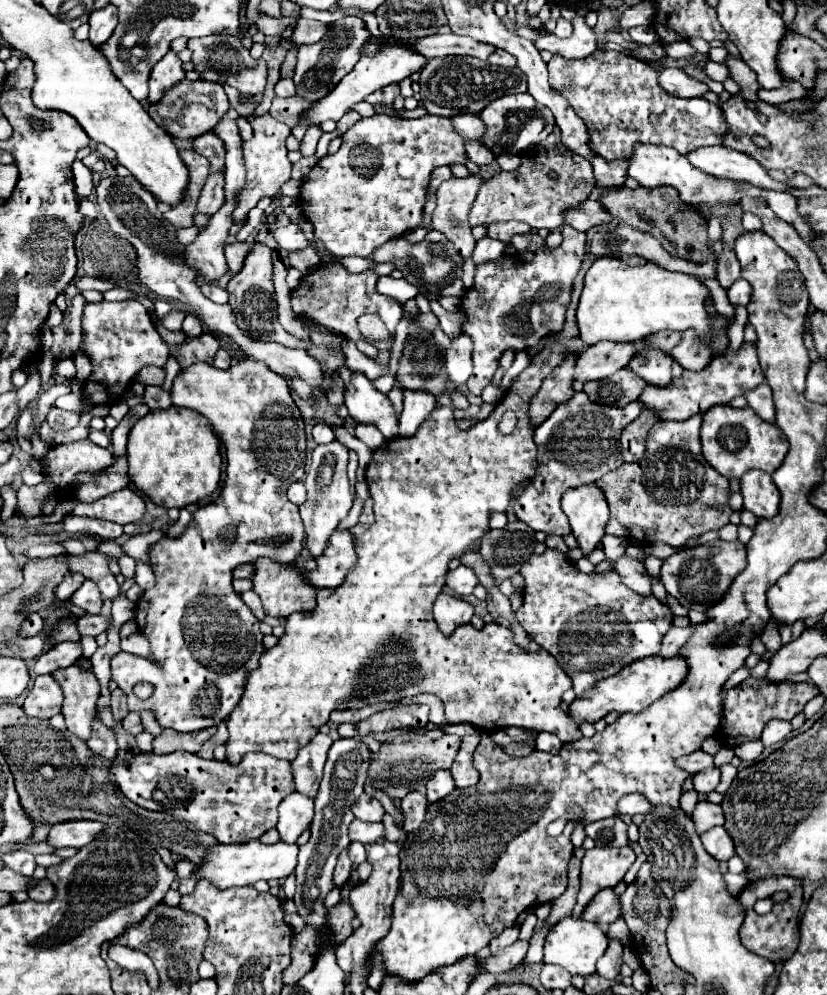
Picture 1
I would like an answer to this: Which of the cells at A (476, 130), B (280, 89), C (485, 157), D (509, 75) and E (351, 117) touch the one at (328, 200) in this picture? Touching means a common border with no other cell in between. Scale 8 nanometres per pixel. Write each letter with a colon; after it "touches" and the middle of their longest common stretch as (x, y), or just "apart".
A: touches (456, 129)
B: apart
C: touches (465, 149)
D: touches (439, 115)
E: touches (352, 126)

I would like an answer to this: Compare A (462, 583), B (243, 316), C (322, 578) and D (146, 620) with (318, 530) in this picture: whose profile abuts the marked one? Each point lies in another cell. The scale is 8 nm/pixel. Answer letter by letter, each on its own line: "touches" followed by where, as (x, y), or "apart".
A: apart
B: apart
C: touches (327, 543)
D: touches (303, 527)

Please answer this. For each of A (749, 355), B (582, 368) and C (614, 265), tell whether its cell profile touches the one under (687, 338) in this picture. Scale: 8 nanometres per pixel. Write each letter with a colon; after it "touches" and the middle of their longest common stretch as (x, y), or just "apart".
A: touches (700, 368)
B: apart
C: touches (700, 338)

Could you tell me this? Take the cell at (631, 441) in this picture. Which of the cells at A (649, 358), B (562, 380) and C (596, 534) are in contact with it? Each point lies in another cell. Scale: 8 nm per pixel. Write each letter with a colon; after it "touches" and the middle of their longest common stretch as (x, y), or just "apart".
A: apart
B: apart
C: apart

